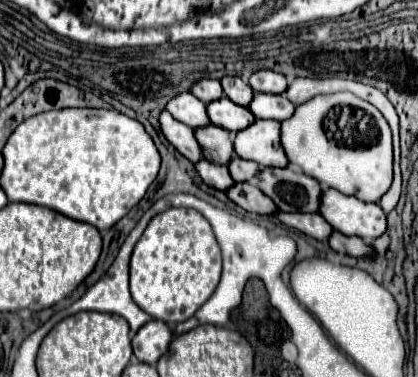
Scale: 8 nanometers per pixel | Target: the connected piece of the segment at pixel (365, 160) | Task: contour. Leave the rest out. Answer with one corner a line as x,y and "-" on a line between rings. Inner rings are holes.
335,92
327,96
315,96
305,104
299,104
295,114
281,122
281,146
293,166
297,166
307,176
315,178
321,188
335,188
347,196
355,196
363,202
379,202
379,198
389,190
393,182
393,150
391,150
391,130
383,114
369,102
359,100
351,92
-
349,116
349,126
339,130
339,118
-
327,126
333,126
333,138
327,138

